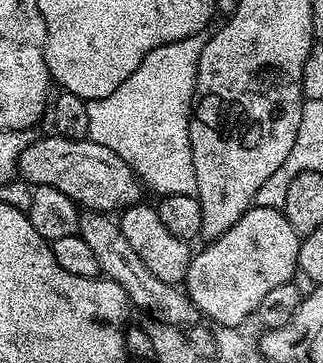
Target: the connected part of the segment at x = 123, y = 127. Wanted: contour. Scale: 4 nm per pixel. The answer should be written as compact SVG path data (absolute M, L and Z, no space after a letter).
M201 32L186 40L162 44L162 48L151 50L139 68L130 76L126 76L126 80L122 80L122 84L118 84L118 88L114 88L110 96L93 98L88 102L87 137L120 156L136 173L141 183L147 189L149 186L156 196L196 193L188 121L192 115L192 97L196 94L198 60L202 56L202 48L206 48L207 43L208 34Z

